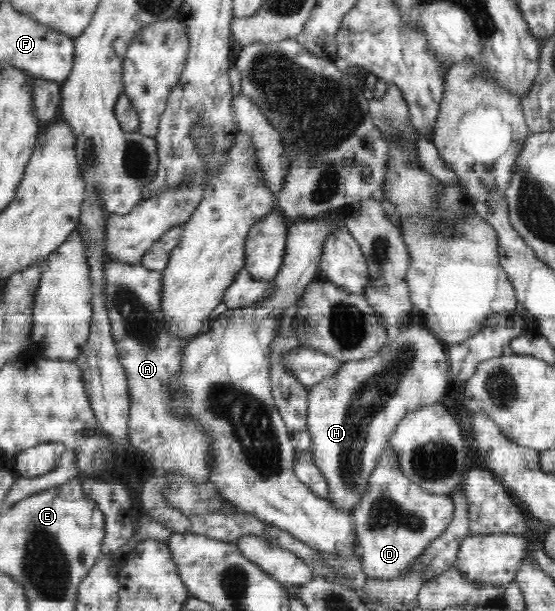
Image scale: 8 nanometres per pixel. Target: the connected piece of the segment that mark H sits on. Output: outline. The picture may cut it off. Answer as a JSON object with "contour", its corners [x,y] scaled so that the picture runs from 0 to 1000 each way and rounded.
{"contour":[[[744,502],[737,511],[733,534],[723,537],[710,552],[672,586],[652,591],[622,591],[604,612],[586,617],[555,637],[553,697],[560,715],[557,740],[591,792],[587,815],[614,838],[634,840],[658,809],[665,779],[710,700],[733,679],[760,666],[780,663],[798,653],[809,625],[805,565],[766,532],[759,511]]]}

